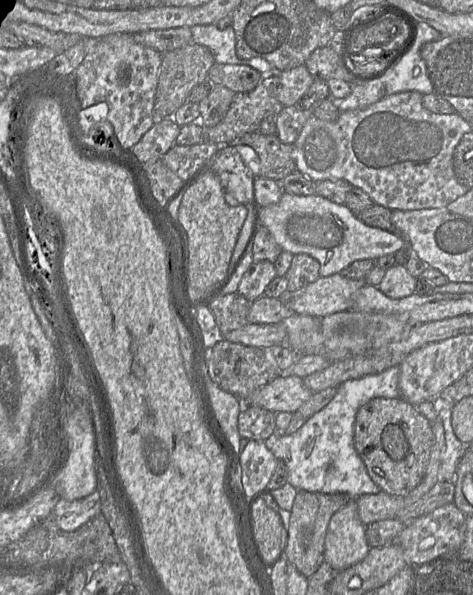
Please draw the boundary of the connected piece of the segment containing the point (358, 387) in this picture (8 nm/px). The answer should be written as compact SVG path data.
M392 366L380 373L347 380L337 387L334 398L296 432L280 435L276 430L267 438L265 446L286 464L287 483L298 491L345 493L352 498L379 493L380 488L369 476L354 445L355 418L359 408L371 399L402 398L398 388L399 375L399 366Z

